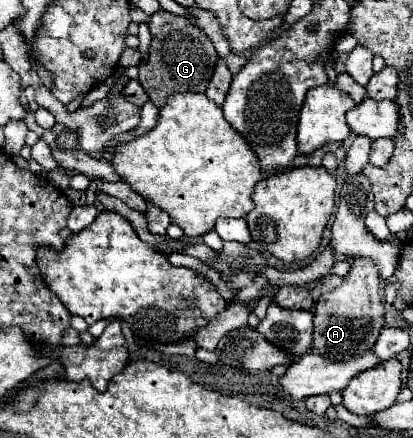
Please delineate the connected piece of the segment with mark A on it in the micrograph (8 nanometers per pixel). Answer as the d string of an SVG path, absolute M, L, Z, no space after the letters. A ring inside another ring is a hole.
M356 257L342 285L320 295L314 307L314 351L334 361L348 361L366 349L372 349L378 333L384 329L386 301L382 291L382 277L378 265L368 257ZM350 307L350 315L346 315Z

